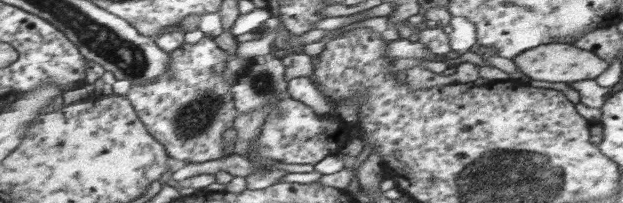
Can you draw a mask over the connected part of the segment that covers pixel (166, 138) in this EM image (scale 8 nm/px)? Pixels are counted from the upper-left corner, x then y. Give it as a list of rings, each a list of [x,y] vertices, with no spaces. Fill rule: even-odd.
[[[205,36],[198,43],[182,43],[170,52],[171,63],[164,74],[149,82],[132,80],[130,102],[141,121],[162,142],[170,158],[187,164],[217,161],[222,157],[222,133],[234,127],[239,113],[230,86],[224,82],[230,50],[222,50],[218,38]]]

